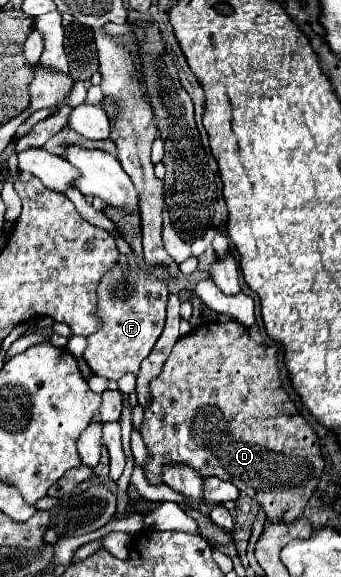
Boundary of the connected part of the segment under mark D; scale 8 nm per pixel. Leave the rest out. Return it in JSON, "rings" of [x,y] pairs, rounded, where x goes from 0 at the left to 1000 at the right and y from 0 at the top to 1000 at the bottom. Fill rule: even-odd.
{"rings":[[[698,556],[598,560],[510,598],[469,653],[440,664],[440,681],[446,698],[422,709],[416,761],[446,785],[446,799],[434,799],[428,809],[428,830],[446,841],[475,837],[469,813],[481,799],[551,799],[592,827],[628,823],[686,837],[710,854],[774,879],[792,906],[862,903],[886,893],[915,861],[915,844],[927,851],[938,834],[950,795],[933,754],[827,674],[809,598],[757,598]]]}

